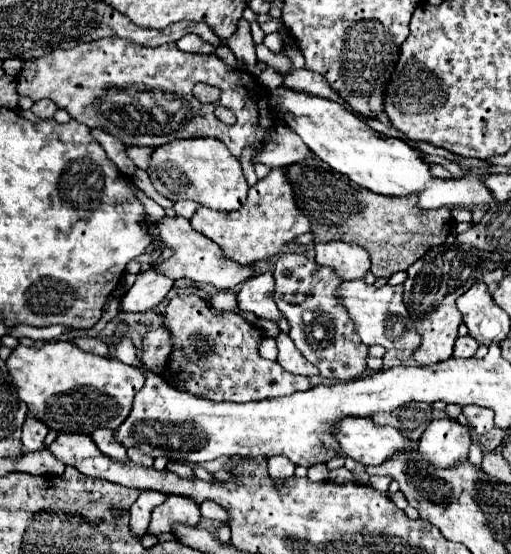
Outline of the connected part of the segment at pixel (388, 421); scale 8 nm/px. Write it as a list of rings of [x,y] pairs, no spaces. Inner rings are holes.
[[[413,403],[413,413],[409,413],[409,409],[397,409],[391,413],[375,413],[371,419],[377,425],[393,425],[409,439],[419,441],[419,437],[423,435],[423,429],[433,419],[433,409],[431,405]]]

